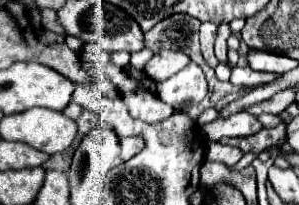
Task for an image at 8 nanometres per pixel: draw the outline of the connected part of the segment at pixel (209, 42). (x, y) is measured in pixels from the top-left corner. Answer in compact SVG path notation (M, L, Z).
M201 23L199 37L201 37L201 51L203 51L205 61L211 67L215 67L219 63L215 53L213 53L213 43L215 43L215 37L217 37L217 25L215 23Z

